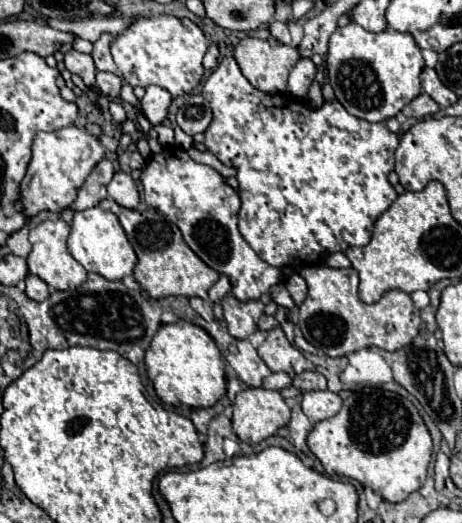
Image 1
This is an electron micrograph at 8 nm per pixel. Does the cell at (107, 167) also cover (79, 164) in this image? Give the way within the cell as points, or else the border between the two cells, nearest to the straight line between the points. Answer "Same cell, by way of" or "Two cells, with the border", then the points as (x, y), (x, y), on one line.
Two cells, with the border (68, 211), (70, 204), (76, 200), (78, 190), (86, 181), (86, 178), (107, 157)

